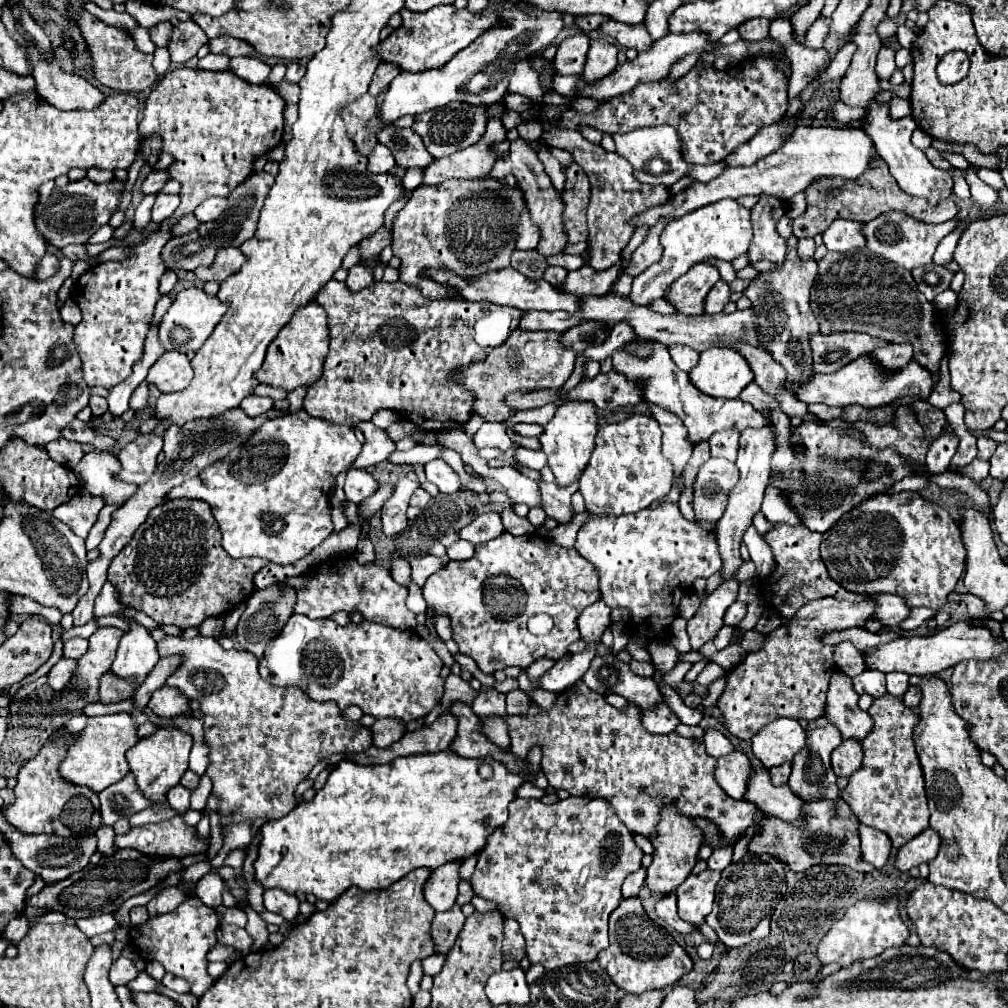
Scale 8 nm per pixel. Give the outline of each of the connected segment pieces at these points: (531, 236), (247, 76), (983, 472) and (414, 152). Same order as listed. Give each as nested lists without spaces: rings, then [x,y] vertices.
[[[524,211],[520,215],[520,223],[514,227],[516,231],[516,247],[518,249],[534,249],[540,241],[540,229],[534,225],[534,221],[530,221],[528,211]]]
[[[234,57],[230,61],[230,69],[244,81],[250,83],[268,83],[268,73],[270,67],[266,63],[262,63],[258,57]]]
[[[974,459],[974,463],[958,469],[962,475],[970,475],[974,477],[974,481],[982,481],[986,475],[988,475],[988,469],[990,469],[990,463],[986,459]]]
[[[388,125],[378,133],[378,141],[392,151],[396,163],[404,169],[426,167],[430,161],[434,161],[434,157],[422,145],[422,139],[412,129],[398,129]]]

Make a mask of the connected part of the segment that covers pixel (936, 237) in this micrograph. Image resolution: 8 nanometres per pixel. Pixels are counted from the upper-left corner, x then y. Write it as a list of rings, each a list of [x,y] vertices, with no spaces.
[[[886,213],[886,215],[876,217],[870,223],[866,223],[866,241],[868,241],[868,249],[874,251],[876,255],[880,255],[904,269],[914,269],[914,267],[932,263],[936,245],[940,243],[942,237],[946,237],[956,227],[956,223],[958,223],[956,219],[950,219],[940,225],[928,225],[922,221],[916,221],[914,217],[910,217],[906,213]]]

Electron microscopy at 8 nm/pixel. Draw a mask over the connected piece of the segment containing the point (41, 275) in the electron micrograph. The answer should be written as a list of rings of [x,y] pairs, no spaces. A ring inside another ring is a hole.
[[[46,253],[46,255],[38,261],[38,265],[36,265],[36,269],[34,269],[34,279],[36,279],[36,281],[44,281],[44,279],[52,277],[56,271],[58,271],[58,259],[56,259],[54,255]]]

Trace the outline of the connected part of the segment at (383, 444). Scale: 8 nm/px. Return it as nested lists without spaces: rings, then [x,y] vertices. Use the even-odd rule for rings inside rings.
[[[366,421],[362,425],[356,426],[364,433],[364,445],[360,455],[356,457],[354,465],[358,469],[366,469],[370,465],[378,465],[380,461],[388,459],[394,451],[396,451],[396,441],[392,441],[386,431],[382,431],[380,427],[376,427],[374,423]]]

